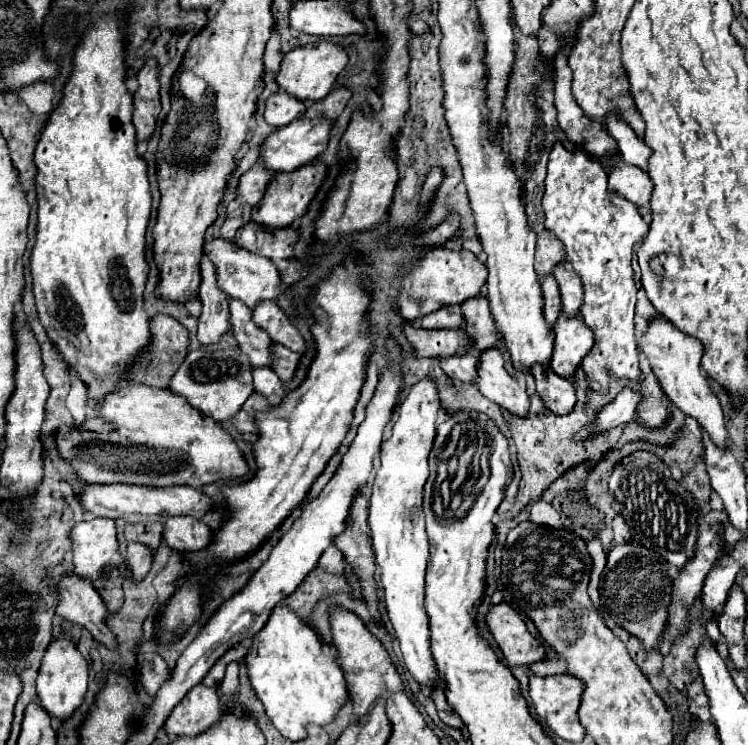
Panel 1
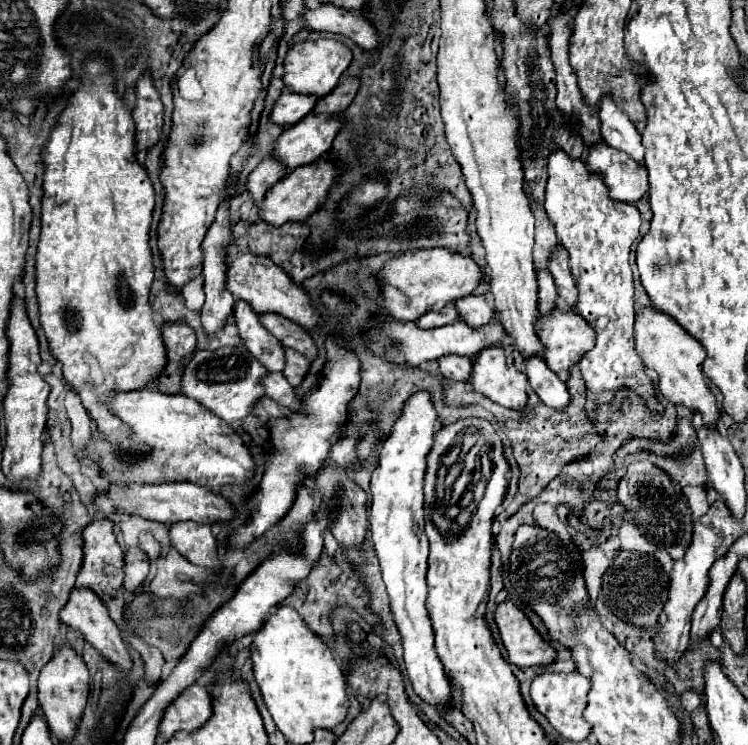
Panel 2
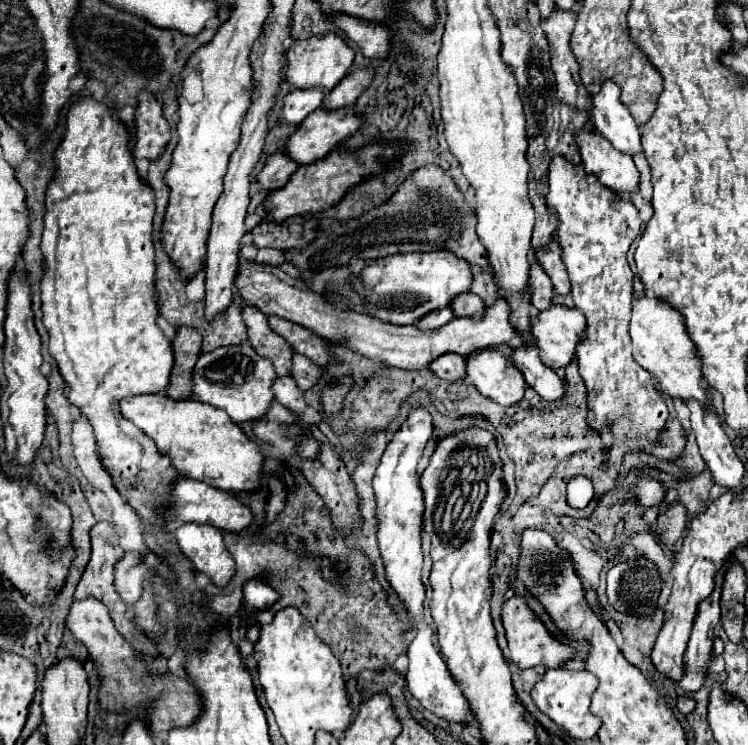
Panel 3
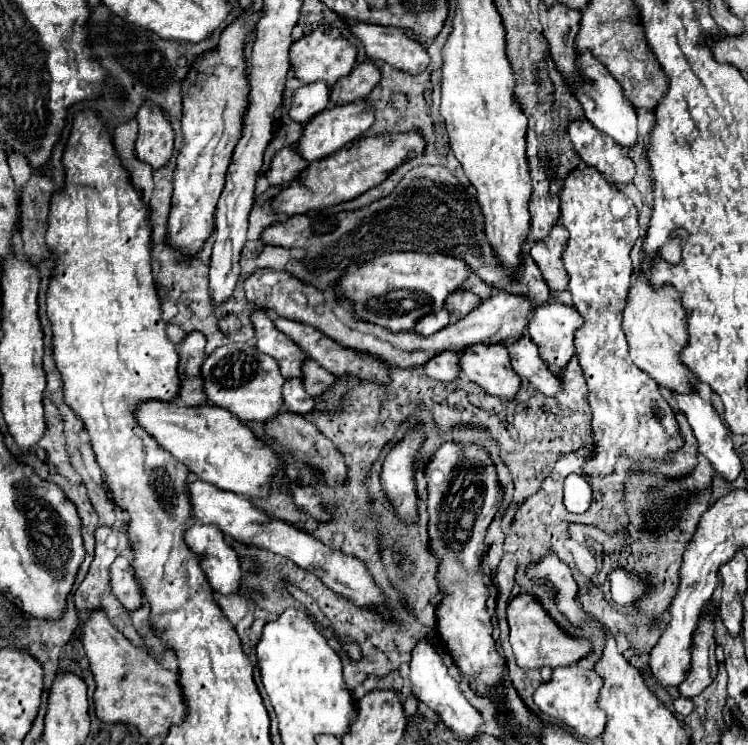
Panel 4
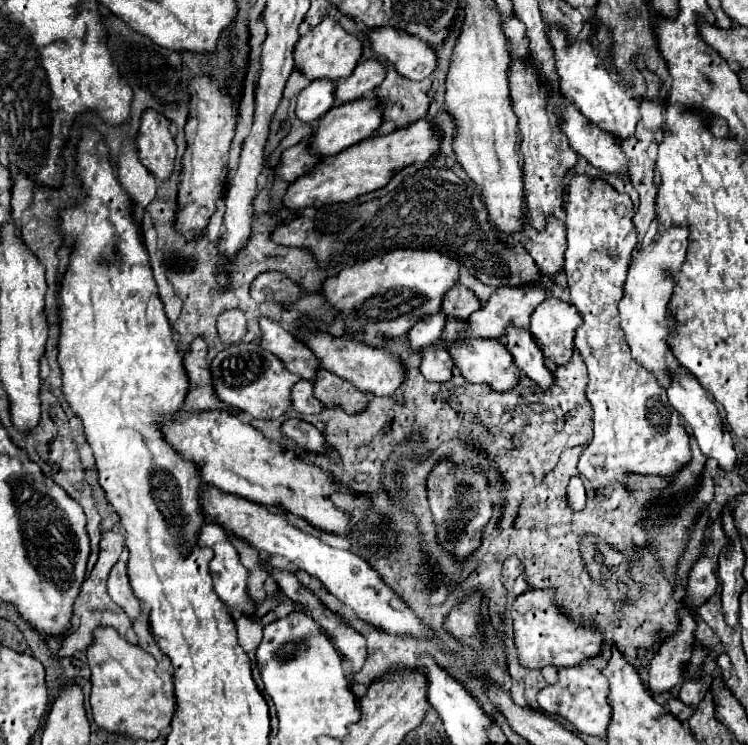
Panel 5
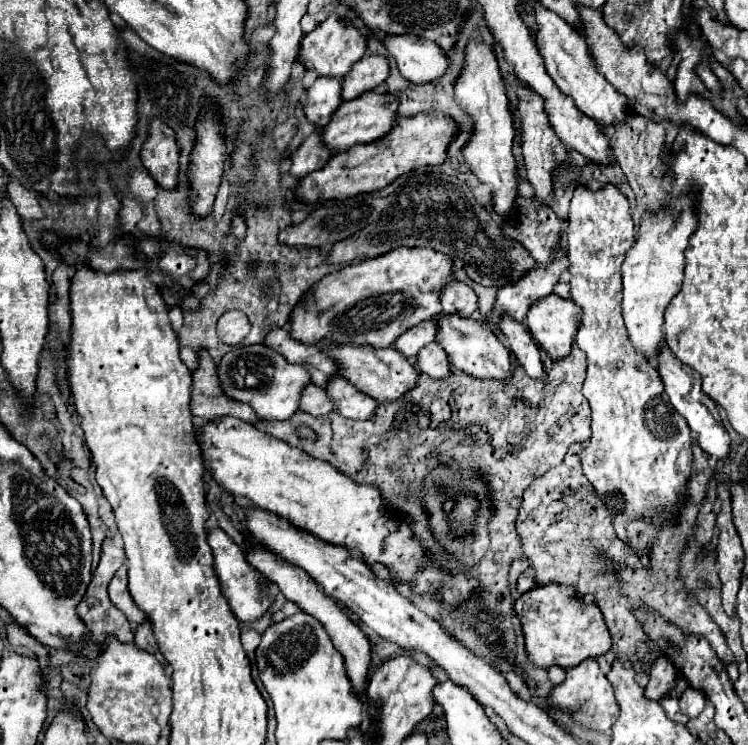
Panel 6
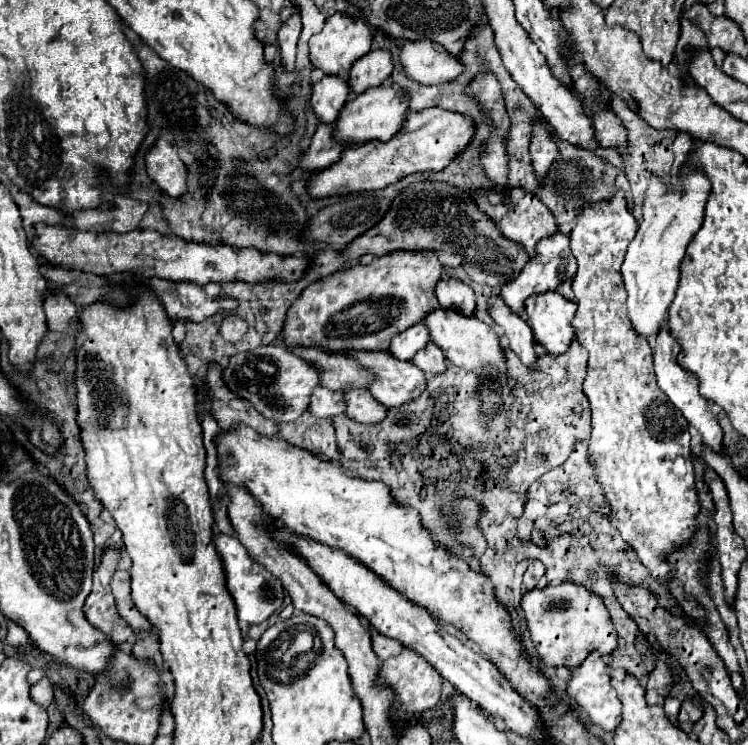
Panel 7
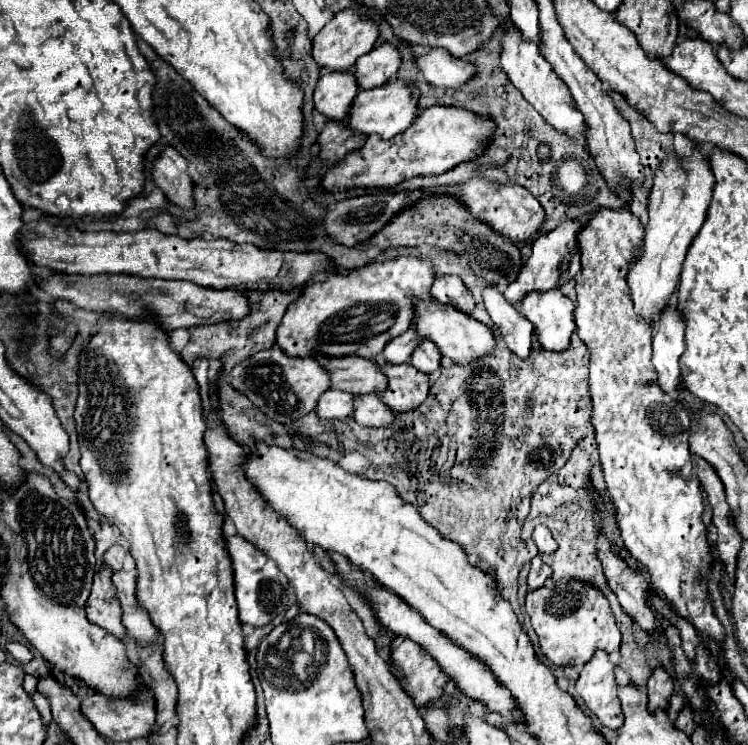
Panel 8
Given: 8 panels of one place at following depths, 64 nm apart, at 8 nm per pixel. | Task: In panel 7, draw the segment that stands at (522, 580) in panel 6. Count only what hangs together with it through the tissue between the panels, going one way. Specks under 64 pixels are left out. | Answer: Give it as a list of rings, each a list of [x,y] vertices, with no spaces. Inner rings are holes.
[[[531,560],[523,576],[523,586],[527,591],[534,589],[538,581],[545,575],[546,568],[538,560]]]

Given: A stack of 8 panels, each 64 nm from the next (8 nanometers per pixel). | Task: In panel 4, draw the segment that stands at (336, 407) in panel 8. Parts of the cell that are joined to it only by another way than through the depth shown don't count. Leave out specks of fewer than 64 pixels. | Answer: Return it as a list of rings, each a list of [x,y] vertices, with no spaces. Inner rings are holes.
[[[300,378],[286,380],[284,392],[284,402],[294,414],[308,414],[314,410],[314,398],[304,390],[304,384]]]

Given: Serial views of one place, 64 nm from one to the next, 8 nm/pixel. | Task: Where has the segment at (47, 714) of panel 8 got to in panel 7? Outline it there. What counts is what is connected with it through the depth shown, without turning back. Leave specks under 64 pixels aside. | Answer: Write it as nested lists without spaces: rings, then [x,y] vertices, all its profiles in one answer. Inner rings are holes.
[[[48,674],[44,675],[36,685],[30,688],[30,696],[42,709],[48,709],[53,702],[53,692]]]

